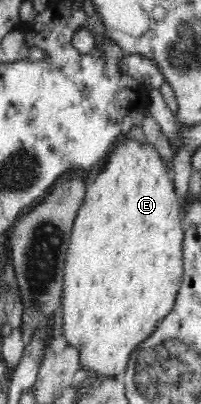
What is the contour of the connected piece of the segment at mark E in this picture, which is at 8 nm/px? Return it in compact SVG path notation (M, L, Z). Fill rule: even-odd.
M125 138L109 153L108 160L105 161L102 170L87 181L86 193L75 217L69 246L66 252L64 264L64 277L62 282L62 308L63 324L62 331L68 346L78 350L78 361L80 366L87 368L87 372L97 374L97 376L107 376L107 378L117 378L123 376L128 365L131 364L132 354L138 346L151 336L157 325L171 313L176 294L181 288L182 281L182 252L181 243L184 232L181 230L181 205L180 197L175 190L172 170L169 170L166 162L160 157L160 154L148 142L138 143L134 139Z

